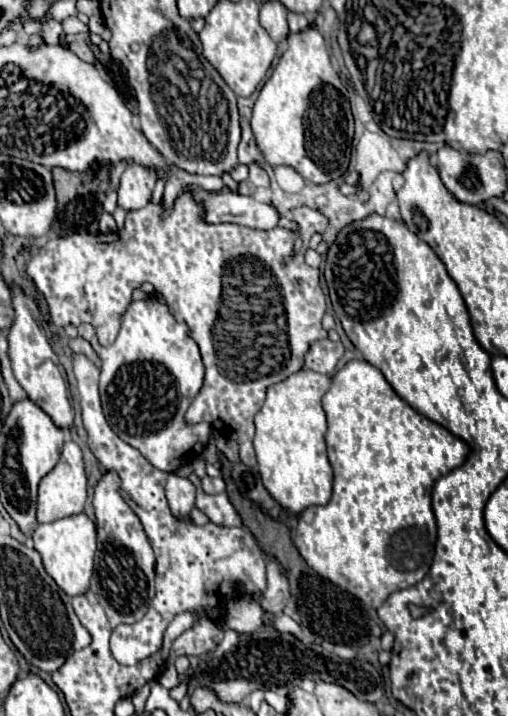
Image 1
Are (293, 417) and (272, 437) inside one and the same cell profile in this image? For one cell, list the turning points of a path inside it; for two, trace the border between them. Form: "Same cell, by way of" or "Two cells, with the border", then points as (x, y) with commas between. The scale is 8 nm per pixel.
Same cell, by way of (283, 419)

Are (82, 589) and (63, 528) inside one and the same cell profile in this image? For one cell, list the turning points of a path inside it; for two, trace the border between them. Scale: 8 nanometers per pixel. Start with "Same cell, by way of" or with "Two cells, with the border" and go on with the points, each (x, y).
Same cell, by way of (77, 558)

